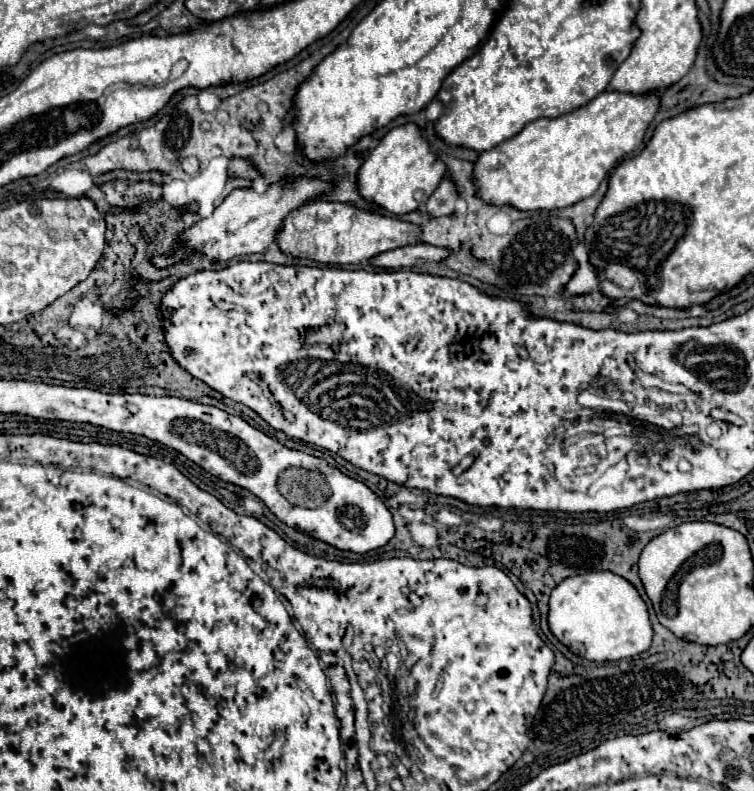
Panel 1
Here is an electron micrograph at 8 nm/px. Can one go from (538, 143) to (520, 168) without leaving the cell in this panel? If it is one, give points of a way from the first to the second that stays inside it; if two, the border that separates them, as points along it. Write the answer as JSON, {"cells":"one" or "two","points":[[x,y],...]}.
{"cells":"one","points":[[519,167]]}

